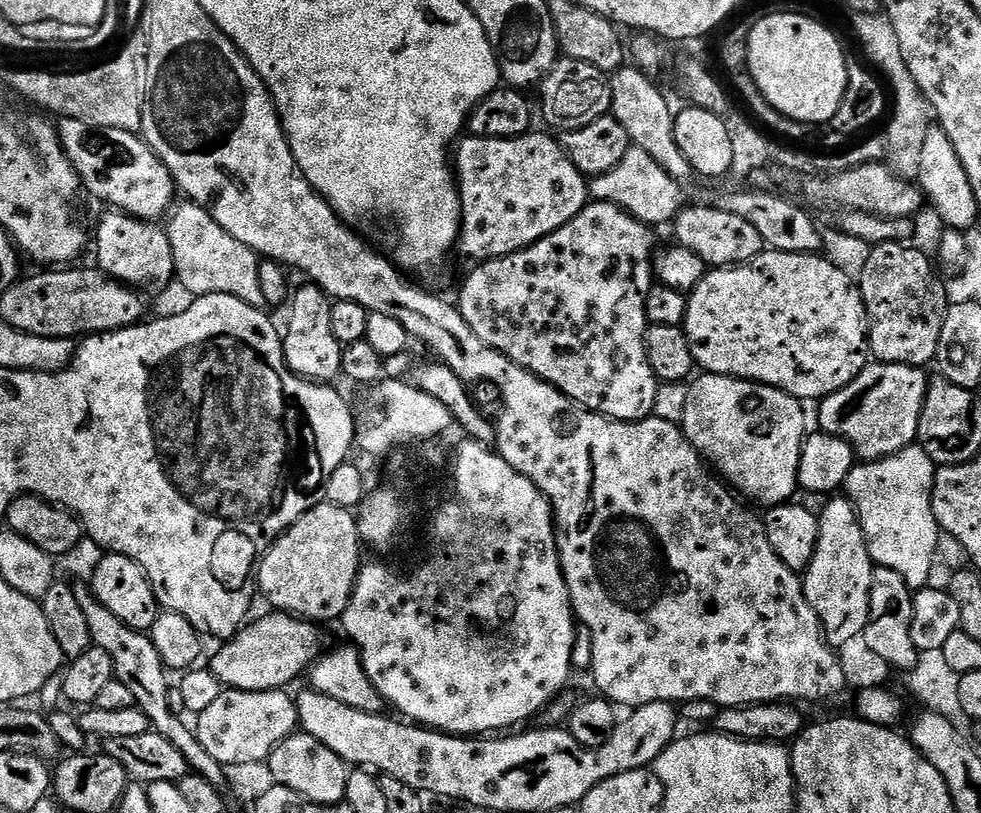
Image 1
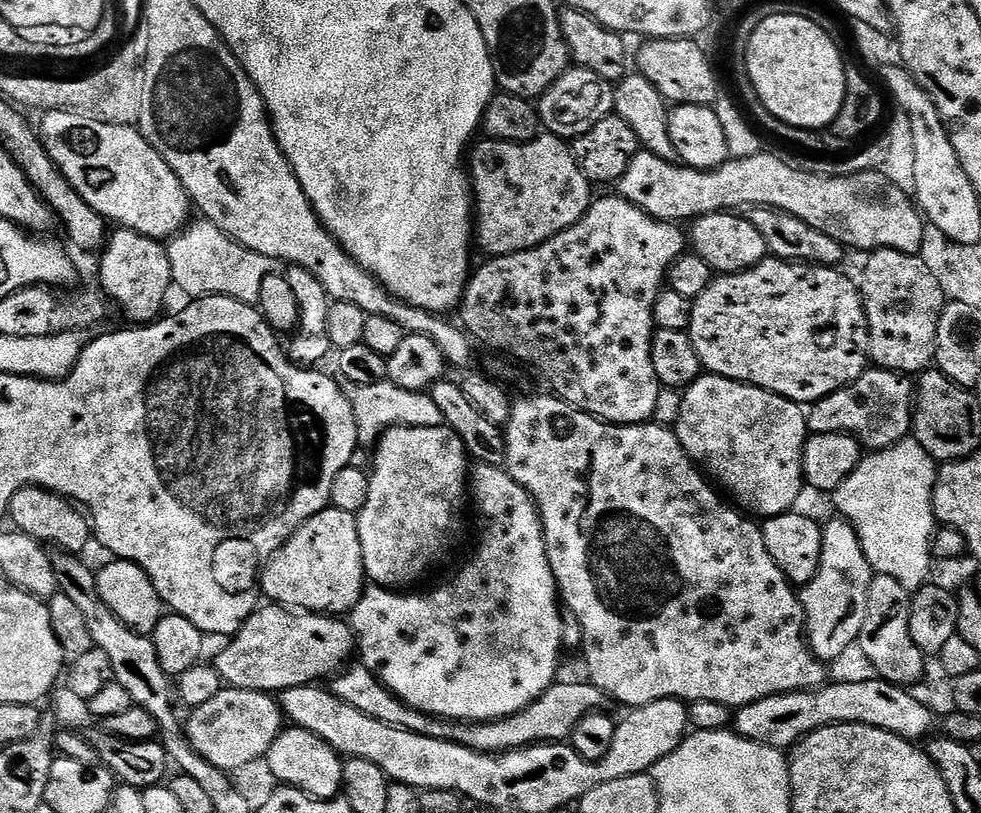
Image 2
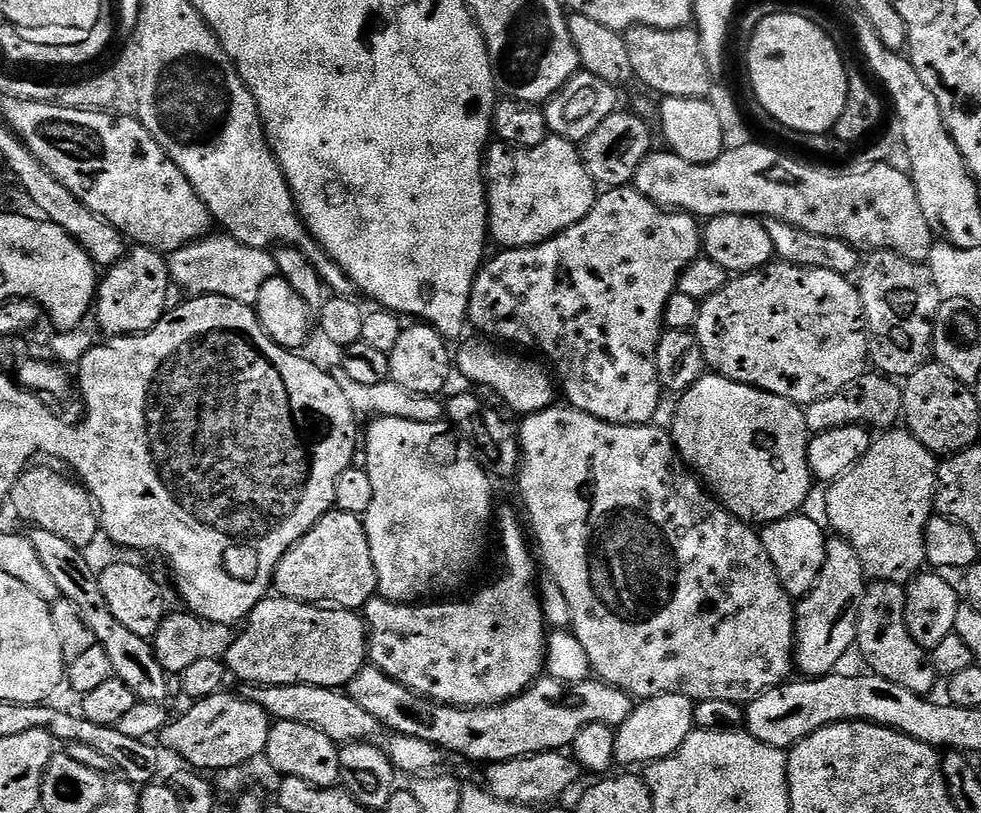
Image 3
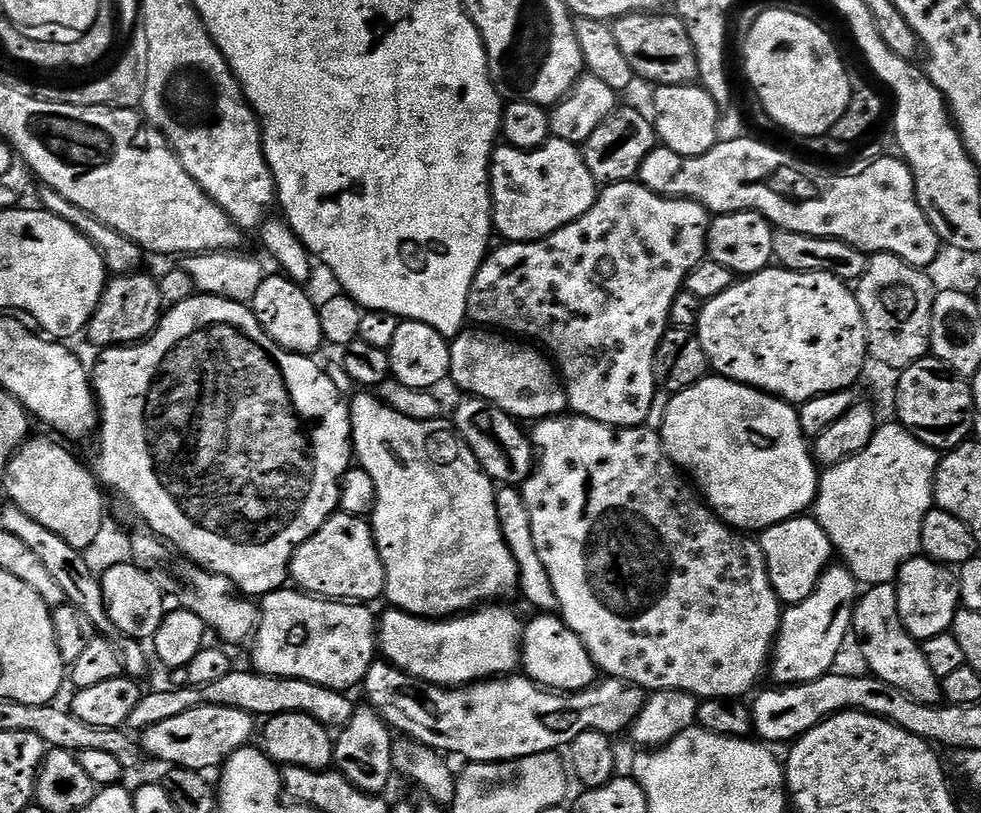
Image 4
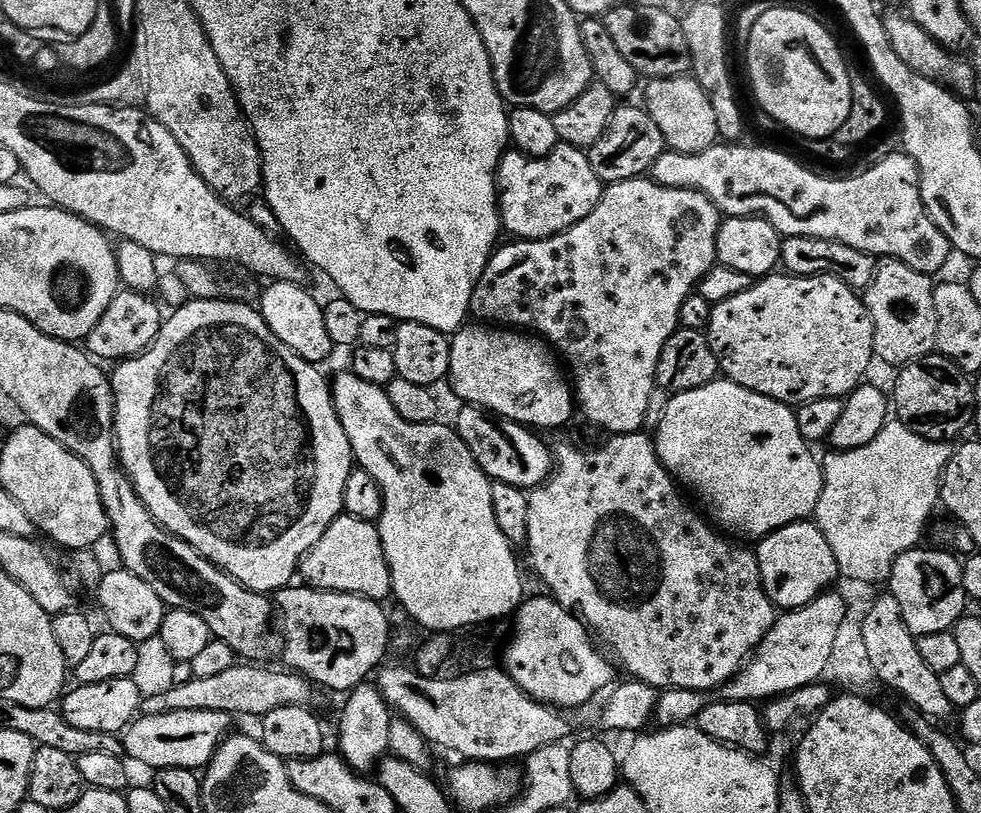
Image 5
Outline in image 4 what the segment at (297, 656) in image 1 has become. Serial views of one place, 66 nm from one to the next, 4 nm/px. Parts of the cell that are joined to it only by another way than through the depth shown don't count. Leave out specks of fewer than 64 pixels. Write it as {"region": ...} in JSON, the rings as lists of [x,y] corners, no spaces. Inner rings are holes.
{"region":[[[285,586],[276,592],[267,592],[258,604],[260,625],[251,641],[252,664],[255,671],[278,678],[298,678],[302,682],[314,682],[318,686],[349,690],[363,685],[370,666],[378,659],[378,616],[367,603],[326,600],[309,596],[307,592]]]}

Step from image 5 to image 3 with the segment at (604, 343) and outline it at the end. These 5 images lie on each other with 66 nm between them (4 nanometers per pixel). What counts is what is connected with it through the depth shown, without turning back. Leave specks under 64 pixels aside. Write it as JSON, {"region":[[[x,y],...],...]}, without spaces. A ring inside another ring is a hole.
{"region":[[[635,187],[610,188],[597,195],[590,214],[586,214],[586,218],[582,218],[582,222],[558,233],[553,240],[535,244],[532,248],[510,248],[497,251],[497,256],[493,260],[491,257],[476,276],[470,294],[468,324],[480,331],[477,333],[483,334],[493,341],[505,340],[508,344],[521,344],[524,348],[537,348],[545,356],[543,359],[554,369],[559,387],[562,389],[563,399],[565,396],[568,399],[565,401],[580,412],[590,414],[608,424],[652,424],[654,410],[658,410],[658,402],[662,395],[656,369],[656,343],[660,341],[661,332],[665,331],[666,302],[670,298],[670,294],[678,291],[680,275],[686,270],[686,266],[690,266],[690,262],[694,262],[701,252],[702,224],[697,217],[689,216],[686,212],[665,210],[650,198],[646,198],[636,191]]]}

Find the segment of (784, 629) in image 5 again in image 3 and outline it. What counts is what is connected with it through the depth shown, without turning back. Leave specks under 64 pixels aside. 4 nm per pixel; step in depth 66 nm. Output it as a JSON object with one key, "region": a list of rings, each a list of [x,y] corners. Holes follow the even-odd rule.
{"region":[[[839,538],[828,540],[826,562],[814,587],[795,605],[796,638],[794,664],[805,677],[815,678],[834,673],[838,660],[854,648],[858,614],[866,587],[864,567],[850,542]]]}

